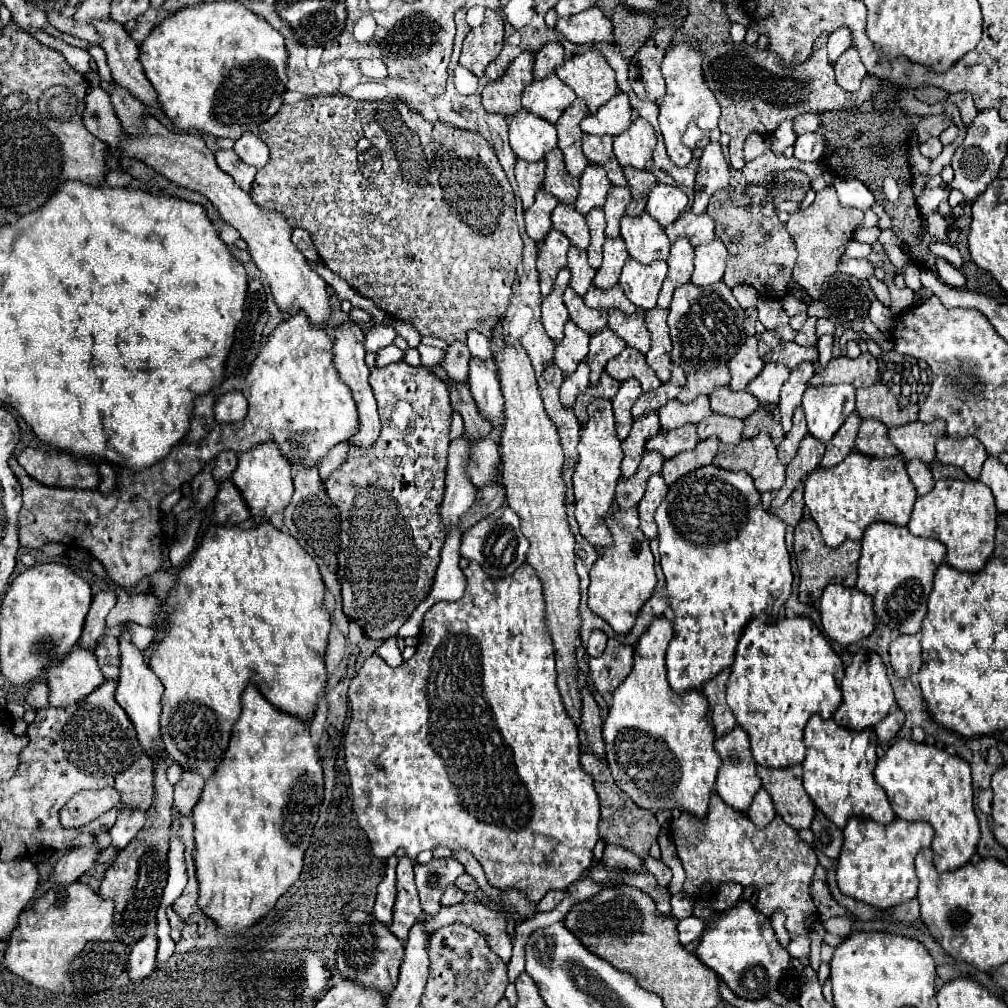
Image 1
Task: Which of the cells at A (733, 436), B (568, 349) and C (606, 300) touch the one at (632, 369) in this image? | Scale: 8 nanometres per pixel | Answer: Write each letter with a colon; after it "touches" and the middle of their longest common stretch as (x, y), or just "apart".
A: apart
B: apart
C: apart

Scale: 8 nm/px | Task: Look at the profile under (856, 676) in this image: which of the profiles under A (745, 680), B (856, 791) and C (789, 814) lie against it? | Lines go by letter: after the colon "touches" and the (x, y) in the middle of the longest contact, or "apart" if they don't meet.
A: touches (841, 692)
B: touches (850, 728)
C: apart

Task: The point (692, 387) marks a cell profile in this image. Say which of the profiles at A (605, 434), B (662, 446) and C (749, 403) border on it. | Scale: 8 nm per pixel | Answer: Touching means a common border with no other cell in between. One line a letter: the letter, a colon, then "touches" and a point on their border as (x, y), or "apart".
A: apart
B: apart
C: touches (718, 386)

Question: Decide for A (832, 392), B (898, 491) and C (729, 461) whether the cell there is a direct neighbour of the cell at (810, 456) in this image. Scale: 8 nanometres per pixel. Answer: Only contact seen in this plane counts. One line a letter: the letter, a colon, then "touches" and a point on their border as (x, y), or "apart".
A: touches (816, 438)
B: touches (810, 472)
C: touches (783, 482)

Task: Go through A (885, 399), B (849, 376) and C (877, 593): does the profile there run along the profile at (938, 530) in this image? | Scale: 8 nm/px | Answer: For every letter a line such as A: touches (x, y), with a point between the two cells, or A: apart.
A: apart
B: apart
C: touches (932, 538)

